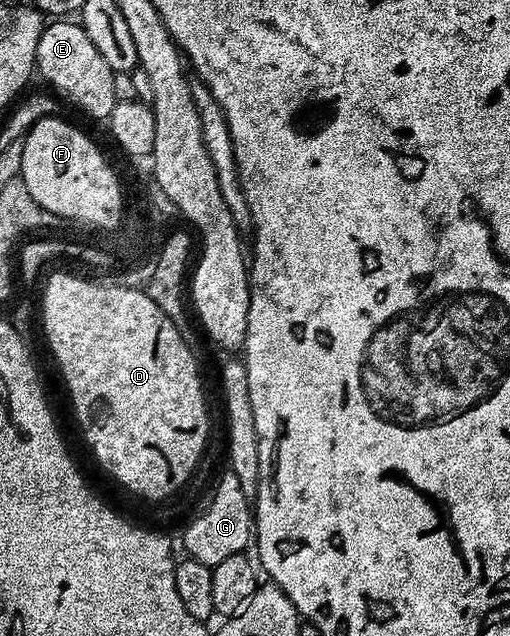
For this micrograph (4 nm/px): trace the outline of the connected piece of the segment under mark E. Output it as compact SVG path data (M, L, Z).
M58 18L43 27L36 50L37 75L42 75L59 97L67 96L80 111L102 122L109 121L118 103L116 93L112 90L115 72L110 69L108 62L104 62L100 50L96 50L96 45L92 43L92 38L88 38L81 23L74 21L73 24L72 21L70 18Z

